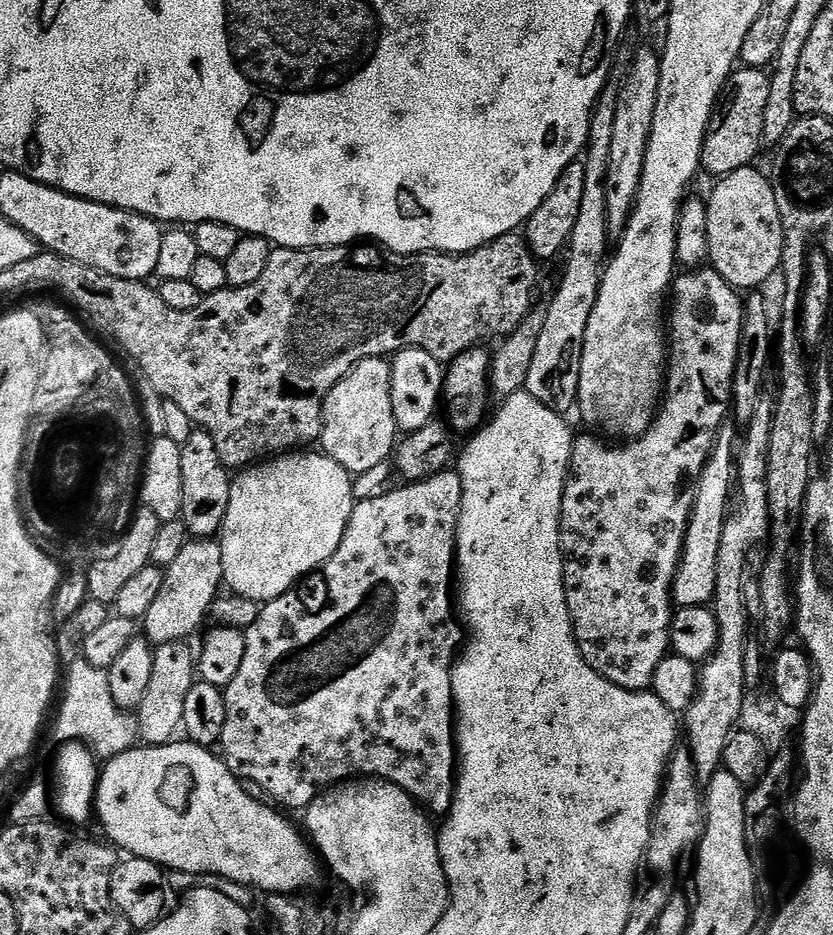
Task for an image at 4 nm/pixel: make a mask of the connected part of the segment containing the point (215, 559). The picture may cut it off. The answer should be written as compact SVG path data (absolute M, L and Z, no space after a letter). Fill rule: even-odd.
M212 538L189 539L187 544L182 546L182 552L178 554L178 558L175 558L171 565L164 568L162 594L158 594L157 600L152 603L150 610L146 610L146 614L144 615L142 632L148 643L153 646L179 644L192 638L188 636L194 635L196 628L203 626L204 619L206 621L209 619L212 606L221 595L223 584L222 550L220 549L219 543Z

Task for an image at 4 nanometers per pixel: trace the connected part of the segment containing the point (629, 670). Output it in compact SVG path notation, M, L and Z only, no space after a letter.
M688 270L683 273L685 276L677 275L675 277L676 301L673 304L671 301L670 304L670 355L666 360L666 395L656 413L656 419L648 427L648 432L636 440L617 444L596 434L588 434L592 436L577 435L572 441L568 481L564 483L564 493L562 494L560 546L564 549L564 589L566 590L568 609L572 615L576 645L582 658L586 658L589 666L598 674L602 674L602 678L606 678L631 692L649 691L652 687L656 667L663 662L665 656L669 655L672 643L672 617L674 615L672 584L676 580L676 571L680 569L680 556L684 553L684 539L688 533L688 523L692 518L692 507L696 502L696 488L700 485L704 464L710 458L712 448L716 444L716 436L730 416L732 383L736 378L736 363L740 353L740 335L744 326L746 304L741 293L725 282L715 270L704 271Z

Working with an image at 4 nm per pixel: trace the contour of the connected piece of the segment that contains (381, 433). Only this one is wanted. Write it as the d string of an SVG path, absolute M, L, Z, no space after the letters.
M370 358L358 362L324 400L324 429L319 447L349 474L359 474L385 463L398 444L394 409L390 406L392 366L387 359Z

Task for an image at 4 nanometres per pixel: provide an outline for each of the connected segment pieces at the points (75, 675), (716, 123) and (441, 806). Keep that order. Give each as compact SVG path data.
M76 658L68 668L68 689L56 716L56 736L60 742L79 742L87 744L97 757L111 758L129 752L138 744L138 725L131 711L125 710L114 702L110 694L110 682L105 669L95 668Z
M740 66L728 77L720 103L712 113L700 159L703 171L708 171L712 178L728 176L749 167L755 161L752 159L759 154L764 144L764 115L766 102L770 102L771 85L769 73L758 68Z
M445 470L425 480L408 482L403 486L405 488L393 487L374 498L356 500L353 503L350 522L342 534L342 542L338 542L338 550L334 550L332 557L319 570L309 572L295 588L267 601L261 607L258 622L251 624L244 632L246 654L242 658L242 667L234 677L234 682L230 682L228 687L223 689L226 726L222 726L222 738L218 748L224 763L236 775L237 780L247 782L253 789L261 788L265 797L273 796L268 798L277 805L285 804L280 805L285 809L303 810L312 804L321 792L334 784L353 778L388 780L406 789L421 808L433 817L437 816L436 818L447 816L452 808L458 775L452 669L454 657L462 644L462 624L454 611L454 569L456 527L462 506L462 478L459 471Z

